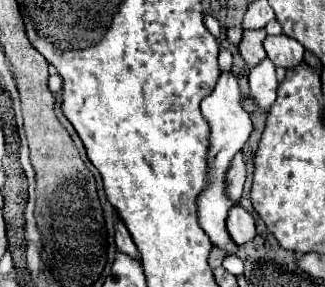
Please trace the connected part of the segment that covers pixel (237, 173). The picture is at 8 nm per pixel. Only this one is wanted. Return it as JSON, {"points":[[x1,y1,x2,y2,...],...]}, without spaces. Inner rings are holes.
{"points":[[242,151,232,159,232,165,228,169,228,189,226,193,230,195,232,201,238,201,242,195,242,187,246,181,246,163,244,163,244,155]]}

